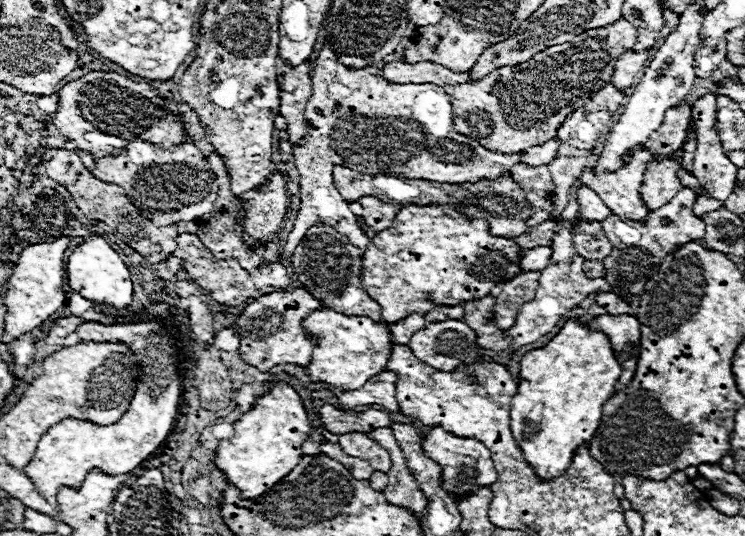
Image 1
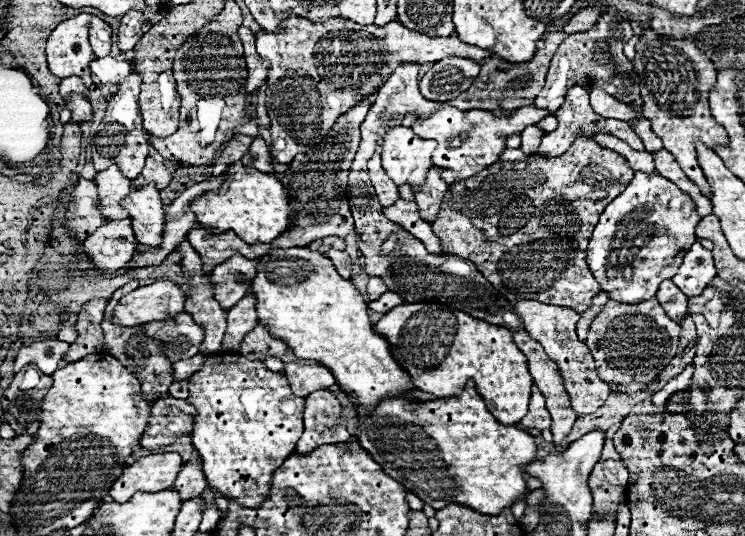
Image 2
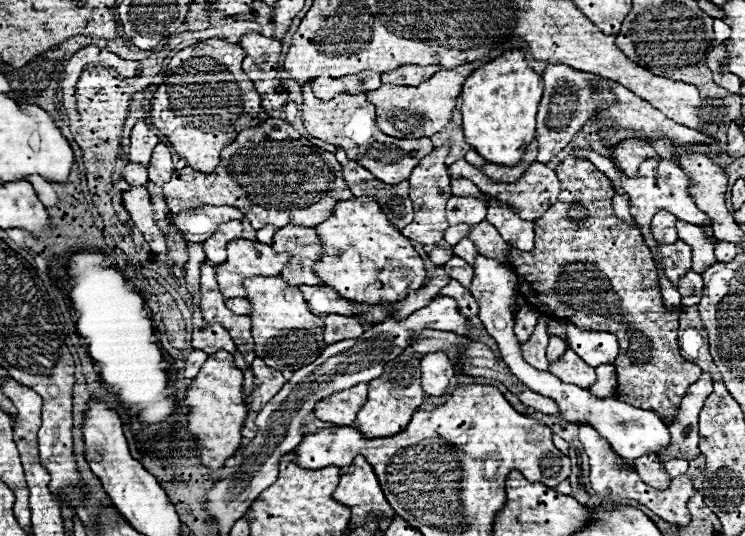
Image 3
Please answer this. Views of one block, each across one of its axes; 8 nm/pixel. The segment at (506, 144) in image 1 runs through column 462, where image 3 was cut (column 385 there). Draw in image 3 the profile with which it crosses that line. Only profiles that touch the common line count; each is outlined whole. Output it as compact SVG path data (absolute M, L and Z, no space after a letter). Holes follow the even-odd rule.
M468 62L454 70L440 70L432 80L420 84L418 88L412 86L394 86L394 84L382 84L378 90L366 92L368 102L376 108L376 122L378 128L392 138L416 138L416 136L432 136L440 132L444 126L452 122L454 110L456 110L456 98L460 94L460 88L466 80L466 76L474 70L474 64Z

